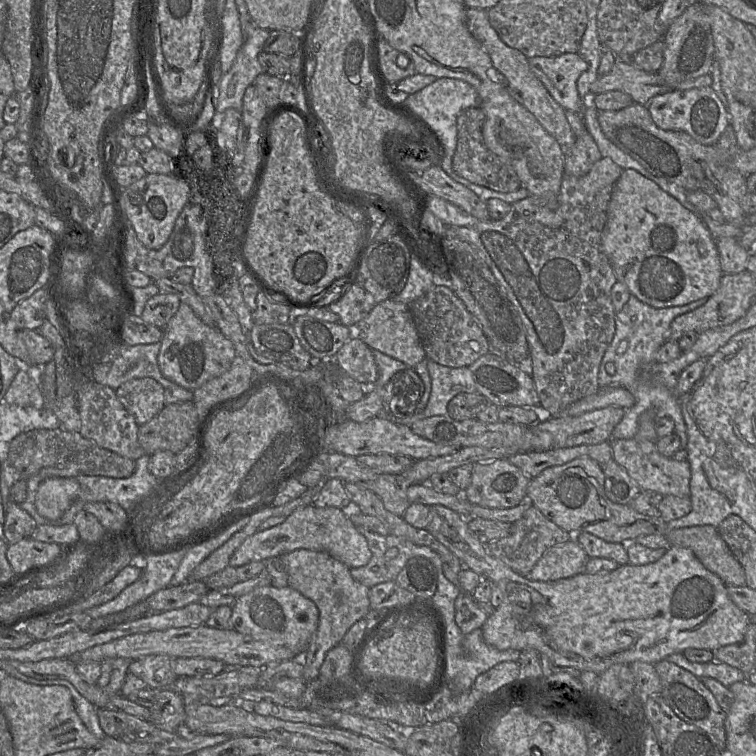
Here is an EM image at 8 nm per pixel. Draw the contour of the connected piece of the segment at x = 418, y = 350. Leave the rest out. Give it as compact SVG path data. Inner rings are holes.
M386 299L376 303L367 316L358 321L355 327L349 328L354 329L354 335L364 341L369 348L395 358L409 367L414 367L426 358L409 304Z

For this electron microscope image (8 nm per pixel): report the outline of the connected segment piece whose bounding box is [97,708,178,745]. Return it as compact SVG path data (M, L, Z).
M98 708L97 714L105 735L127 743L161 745L178 735L157 728L151 721L120 710Z

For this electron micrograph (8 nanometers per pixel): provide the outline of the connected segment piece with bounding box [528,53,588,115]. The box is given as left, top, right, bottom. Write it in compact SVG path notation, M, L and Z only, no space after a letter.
M579 53L529 59L532 72L544 84L551 96L565 109L582 115L585 108L577 81L588 69Z

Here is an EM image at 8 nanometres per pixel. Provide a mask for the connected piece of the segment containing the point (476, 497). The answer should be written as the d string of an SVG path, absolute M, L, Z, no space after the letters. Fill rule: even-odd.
M508 459L477 462L463 496L472 505L511 508L528 496L530 481L531 478Z

